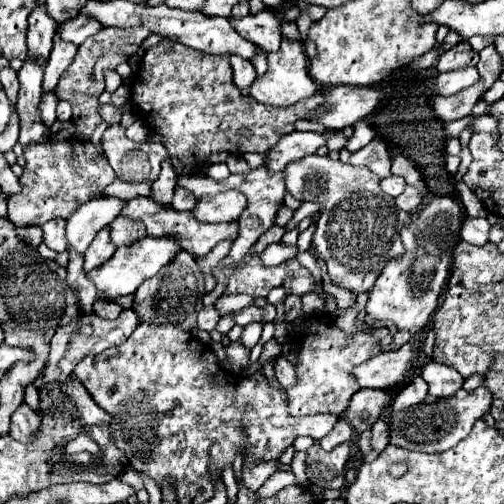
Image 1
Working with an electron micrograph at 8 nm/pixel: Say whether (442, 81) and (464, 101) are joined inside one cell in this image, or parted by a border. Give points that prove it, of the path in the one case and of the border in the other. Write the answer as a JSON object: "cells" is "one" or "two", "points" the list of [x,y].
{"cells":"two","points":[[436,95],[444,97],[453,96],[453,94],[472,86],[480,79]]}

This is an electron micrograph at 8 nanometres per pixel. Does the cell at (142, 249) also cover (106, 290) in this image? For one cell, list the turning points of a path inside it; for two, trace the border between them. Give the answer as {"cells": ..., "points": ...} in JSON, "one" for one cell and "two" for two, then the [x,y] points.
{"cells":"one","points":[[126,271]]}

